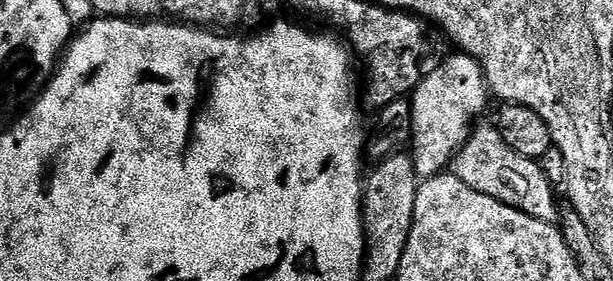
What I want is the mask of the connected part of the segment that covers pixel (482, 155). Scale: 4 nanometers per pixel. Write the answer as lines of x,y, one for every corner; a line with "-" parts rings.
480,124
473,129
456,154
454,173
458,176
458,180
462,180
462,184
470,184
470,188
474,188
474,192
482,192
482,196
494,196
494,200
502,200
502,204
506,204
510,208
518,208
518,212
526,212
526,216
534,216
534,220
555,223
561,217
562,210
560,206
556,207
552,186
548,183
547,176
540,171
540,165
541,163
537,159
527,158
514,152
514,148
510,148
510,144
506,144
506,140
502,140
495,125
483,126

